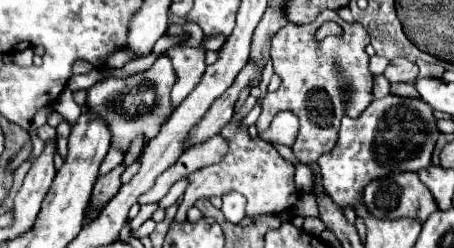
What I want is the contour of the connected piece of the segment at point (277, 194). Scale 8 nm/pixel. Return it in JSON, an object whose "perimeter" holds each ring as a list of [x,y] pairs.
{"perimeter":[[[225,125],[219,131],[219,135],[227,141],[229,151],[223,155],[221,161],[207,165],[203,169],[197,169],[187,177],[189,185],[187,185],[183,203],[179,205],[179,211],[177,211],[179,221],[187,219],[187,209],[191,205],[195,205],[197,199],[223,197],[231,191],[237,191],[247,199],[247,207],[245,207],[247,217],[255,217],[255,215],[263,215],[263,213],[279,215],[283,211],[289,211],[297,203],[299,195],[297,195],[295,183],[293,183],[295,167],[293,167],[293,163],[285,161],[271,143],[265,143],[259,137],[251,139],[247,129],[235,129],[233,133],[229,133],[229,125]]]}

